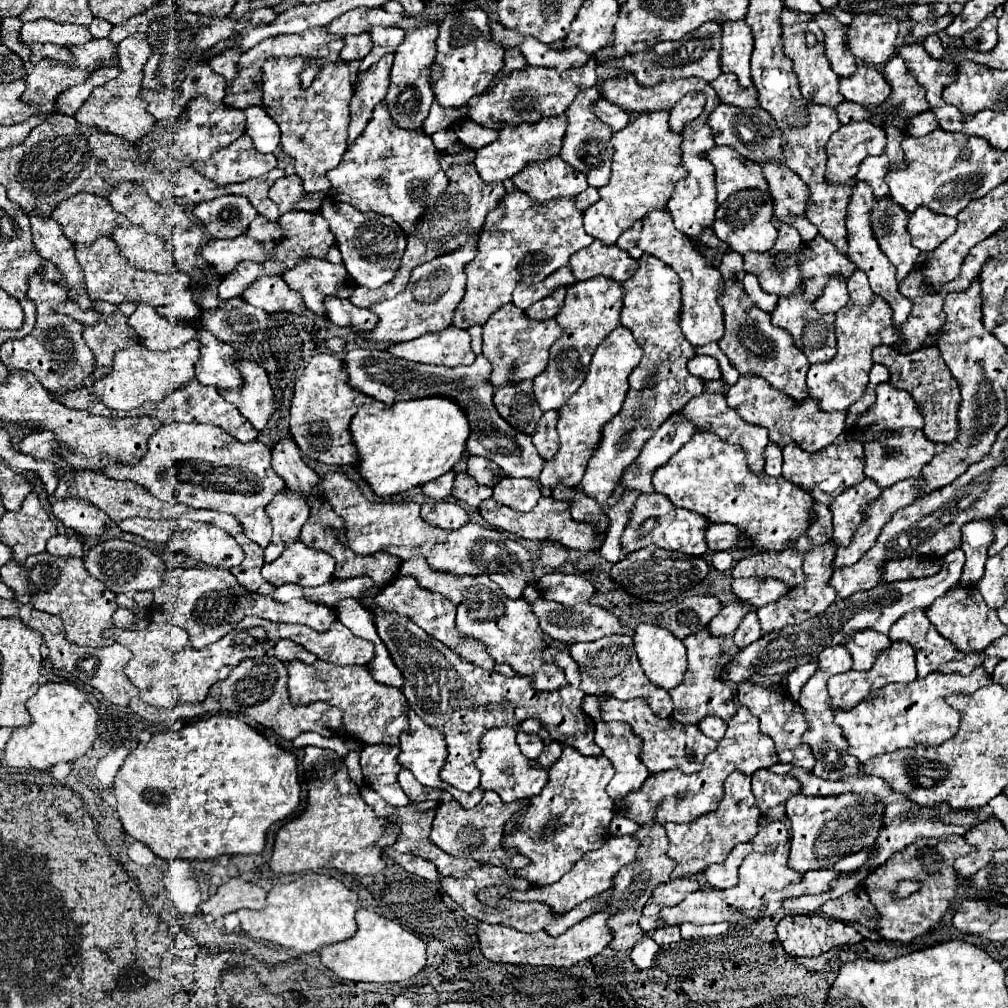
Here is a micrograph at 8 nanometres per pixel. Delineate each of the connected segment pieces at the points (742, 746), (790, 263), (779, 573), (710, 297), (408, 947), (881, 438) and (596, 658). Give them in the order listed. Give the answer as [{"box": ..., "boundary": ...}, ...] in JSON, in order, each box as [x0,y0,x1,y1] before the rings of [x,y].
[{"box":[616,706,778,826],"boundary":[[[740,706],[738,712],[728,720],[726,736],[720,740],[718,748],[708,754],[704,760],[704,768],[696,774],[684,774],[680,770],[674,772],[660,772],[656,776],[650,776],[644,786],[628,794],[624,802],[616,804],[616,814],[622,814],[640,826],[652,826],[652,824],[668,824],[668,822],[692,822],[698,816],[716,810],[720,804],[720,798],[724,794],[724,782],[728,774],[734,770],[742,770],[746,774],[754,774],[760,768],[768,768],[778,762],[774,742],[772,740],[760,740],[768,738],[760,732],[756,716],[750,714],[746,706]]]},{"box":[744,224,802,296],"boundary":[[[782,224],[772,250],[764,254],[744,254],[744,272],[758,276],[760,286],[768,294],[786,296],[802,286],[798,272],[798,250],[802,238],[794,226]]]},{"box":[732,550,804,588],"boundary":[[[784,550],[780,554],[776,554],[776,552],[752,554],[734,564],[732,576],[734,578],[770,576],[770,578],[782,580],[788,588],[796,588],[800,582],[804,582],[802,562],[804,562],[804,554],[796,552],[796,550]]]},{"box":[638,210,724,346],"boundary":[[[650,210],[644,220],[642,220],[642,236],[638,240],[638,248],[644,250],[650,256],[660,258],[668,266],[672,266],[680,278],[682,278],[682,294],[684,294],[684,304],[680,312],[680,326],[682,334],[692,346],[706,346],[710,342],[718,342],[724,334],[724,314],[718,304],[718,296],[724,290],[724,280],[718,268],[708,262],[698,250],[694,250],[692,242],[688,236],[680,234],[676,226],[672,224],[672,218],[666,210]]]},{"box":[320,910,426,982],"boundary":[[[358,910],[356,912],[356,922],[358,922],[358,932],[344,942],[324,946],[320,950],[320,960],[322,964],[332,970],[338,978],[342,980],[352,980],[352,982],[406,982],[414,978],[420,970],[426,966],[426,944],[414,936],[412,932],[406,932],[398,922],[388,920],[376,912],[370,910]]]},{"box":[856,382,924,444],"boundary":[[[884,382],[884,384],[878,384],[876,386],[876,404],[858,418],[858,424],[856,424],[856,430],[864,436],[860,438],[864,444],[868,444],[870,440],[878,440],[878,442],[886,442],[886,436],[898,428],[916,428],[916,430],[922,430],[924,426],[924,418],[922,414],[918,412],[916,408],[916,402],[912,400],[912,396],[904,390],[896,390],[892,384]]]},{"box":[570,635,672,718],"boundary":[[[626,635],[605,636],[591,642],[575,643],[570,646],[570,656],[580,666],[580,690],[584,694],[612,694],[618,700],[630,700],[630,698],[644,698],[654,714],[660,718],[672,716],[672,700],[670,694],[654,686],[644,672],[640,670],[640,662],[636,658],[634,642]]]}]

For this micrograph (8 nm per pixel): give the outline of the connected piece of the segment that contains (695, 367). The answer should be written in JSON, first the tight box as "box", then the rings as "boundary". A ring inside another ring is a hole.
{"box":[688,356,722,382],"boundary":[[[694,356],[694,358],[688,362],[688,370],[690,370],[692,376],[702,378],[704,382],[722,380],[722,372],[720,372],[720,368],[718,368],[718,362],[716,362],[716,358],[712,358],[712,356]]]}

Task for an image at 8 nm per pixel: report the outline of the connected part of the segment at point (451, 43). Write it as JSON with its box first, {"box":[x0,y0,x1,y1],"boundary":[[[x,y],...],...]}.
{"box":[432,10,504,108],"boundary":[[[460,10],[452,12],[440,24],[440,36],[436,40],[438,54],[434,62],[442,68],[442,78],[432,82],[434,98],[444,108],[466,106],[476,94],[482,94],[494,76],[504,66],[504,50],[490,36],[490,22],[484,10]]]}

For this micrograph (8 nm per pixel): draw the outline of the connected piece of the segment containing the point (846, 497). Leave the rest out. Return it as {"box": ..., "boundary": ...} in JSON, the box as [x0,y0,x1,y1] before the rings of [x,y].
{"box":[832,478,882,546],"boundary":[[[864,478],[860,486],[852,486],[852,490],[844,490],[832,504],[833,540],[848,546],[854,530],[862,524],[860,508],[868,502],[874,502],[882,490],[872,482],[872,478]]]}

